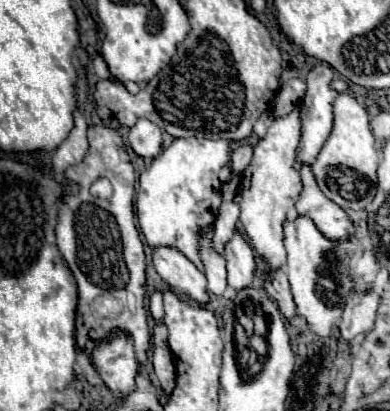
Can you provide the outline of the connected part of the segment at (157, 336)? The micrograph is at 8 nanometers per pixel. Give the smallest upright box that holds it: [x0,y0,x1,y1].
[153,321,175,395]

